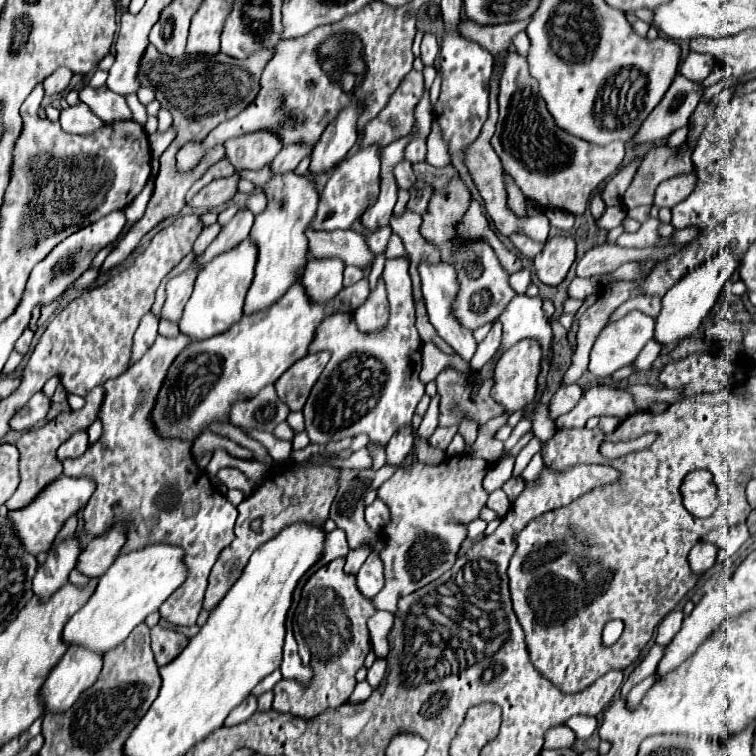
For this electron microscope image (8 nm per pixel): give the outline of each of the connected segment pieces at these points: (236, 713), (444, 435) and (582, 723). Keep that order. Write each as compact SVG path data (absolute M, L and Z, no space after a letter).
M255 696L245 698L245 702L241 702L237 708L229 712L229 716L225 718L225 726L235 726L235 724L245 722L255 710L257 710L257 698Z
M445 426L445 428L437 428L437 430L431 434L429 442L431 442L431 446L445 450L445 448L449 446L449 442L451 442L451 438L453 438L455 434L457 434L457 426Z
M577 714L577 716L569 718L565 724L567 724L567 726L575 732L575 736L581 738L581 740L589 738L589 736L595 732L595 728L597 728L597 720L595 720L595 718L589 718L589 716L585 716L585 714Z

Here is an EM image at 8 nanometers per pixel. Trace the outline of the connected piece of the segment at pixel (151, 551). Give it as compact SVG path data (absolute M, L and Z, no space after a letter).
M153 544L143 550L119 556L109 570L99 578L93 596L87 604L67 622L63 628L63 642L67 646L81 646L99 656L105 656L109 650L115 650L131 630L145 622L151 612L175 592L177 586L183 584L187 576L181 550L167 544Z

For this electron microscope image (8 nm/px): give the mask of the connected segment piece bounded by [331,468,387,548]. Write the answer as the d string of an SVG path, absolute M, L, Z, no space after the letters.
M341 468L339 472L339 492L331 506L331 518L337 522L337 528L347 532L351 548L361 546L363 542L375 544L375 534L365 522L365 494L377 490L387 480L385 474L379 472L381 468Z

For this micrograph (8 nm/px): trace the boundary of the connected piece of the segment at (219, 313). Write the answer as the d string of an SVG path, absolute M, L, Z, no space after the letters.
M247 238L233 250L229 250L229 252L217 256L213 262L209 262L195 280L195 290L193 290L189 302L185 304L183 316L179 320L179 330L189 338L211 338L211 336L217 336L217 334L229 330L229 326L239 322L243 316L245 294L253 280L255 260L257 260L257 248Z

